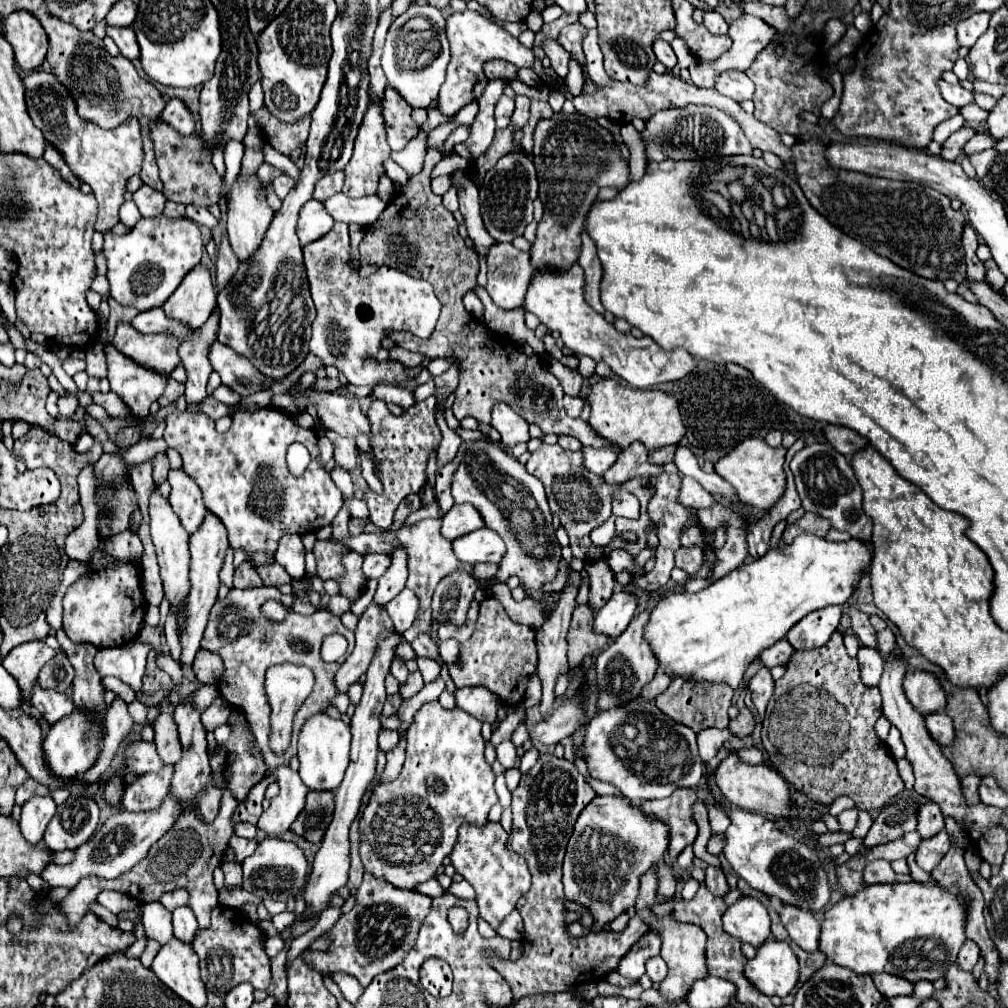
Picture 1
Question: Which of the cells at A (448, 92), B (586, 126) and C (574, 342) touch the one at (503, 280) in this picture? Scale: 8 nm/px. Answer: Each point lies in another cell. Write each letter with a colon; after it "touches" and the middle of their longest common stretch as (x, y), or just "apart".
A: apart
B: touches (530, 261)
C: touches (527, 288)

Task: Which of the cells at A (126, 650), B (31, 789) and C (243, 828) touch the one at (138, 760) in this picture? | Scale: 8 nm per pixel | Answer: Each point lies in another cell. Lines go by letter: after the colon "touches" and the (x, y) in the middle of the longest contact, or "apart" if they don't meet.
A: apart
B: apart
C: apart

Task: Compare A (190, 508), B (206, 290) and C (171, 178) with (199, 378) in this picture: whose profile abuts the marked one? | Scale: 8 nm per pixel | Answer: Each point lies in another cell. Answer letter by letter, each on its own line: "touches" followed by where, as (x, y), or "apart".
A: apart
B: touches (208, 318)
C: apart

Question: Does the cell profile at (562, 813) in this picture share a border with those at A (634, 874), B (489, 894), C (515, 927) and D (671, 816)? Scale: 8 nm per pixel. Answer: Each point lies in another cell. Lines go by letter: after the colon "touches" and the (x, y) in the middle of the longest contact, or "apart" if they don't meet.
A: touches (566, 847)
B: touches (527, 866)
C: touches (522, 921)
D: apart

